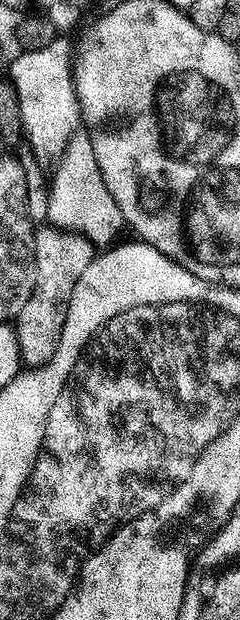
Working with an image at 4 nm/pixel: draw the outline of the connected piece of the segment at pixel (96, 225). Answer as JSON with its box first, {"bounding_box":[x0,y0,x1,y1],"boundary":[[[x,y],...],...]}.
{"bounding_box":[47,126,125,246],"boundary":[[[84,126],[76,129],[64,148],[60,164],[54,174],[48,194],[47,220],[53,227],[77,231],[96,246],[111,245],[125,227],[125,220],[116,206],[115,198],[104,185],[103,175],[97,165],[95,150],[92,147],[90,132]]]}

